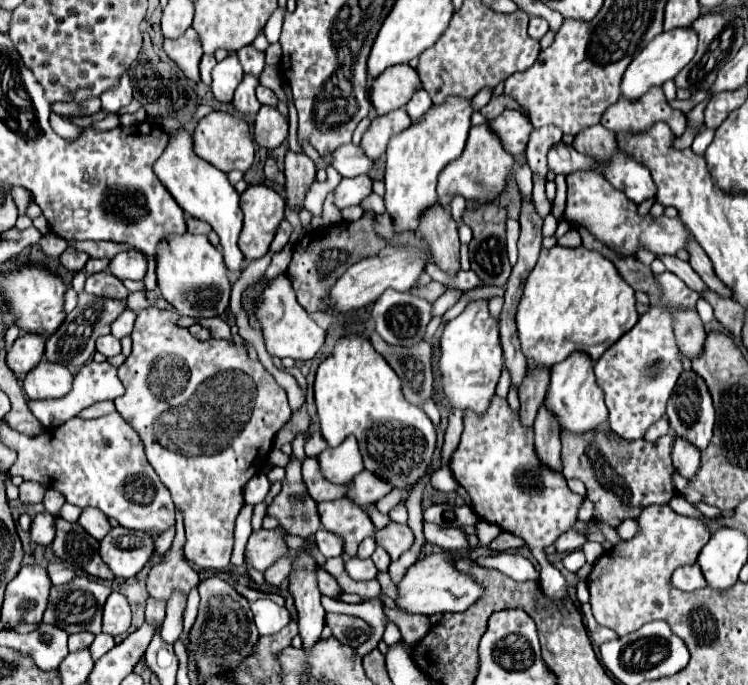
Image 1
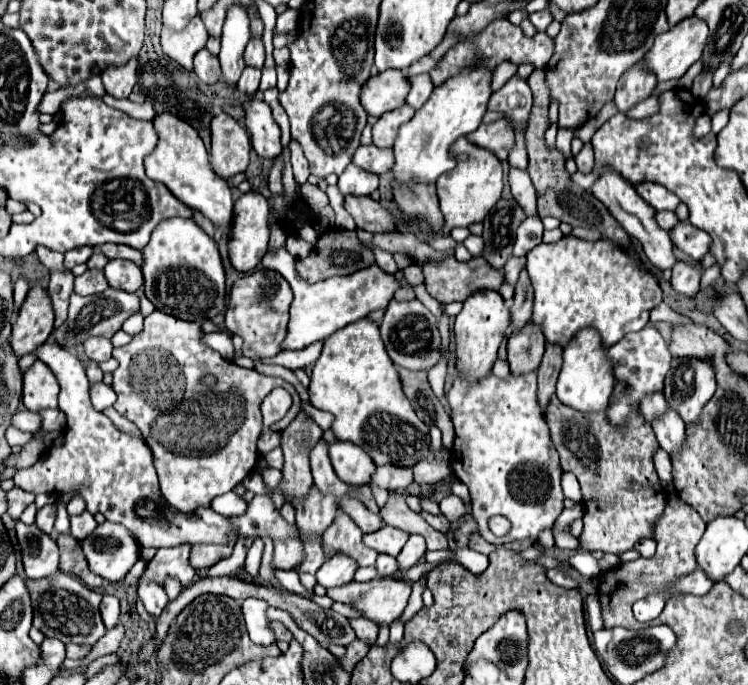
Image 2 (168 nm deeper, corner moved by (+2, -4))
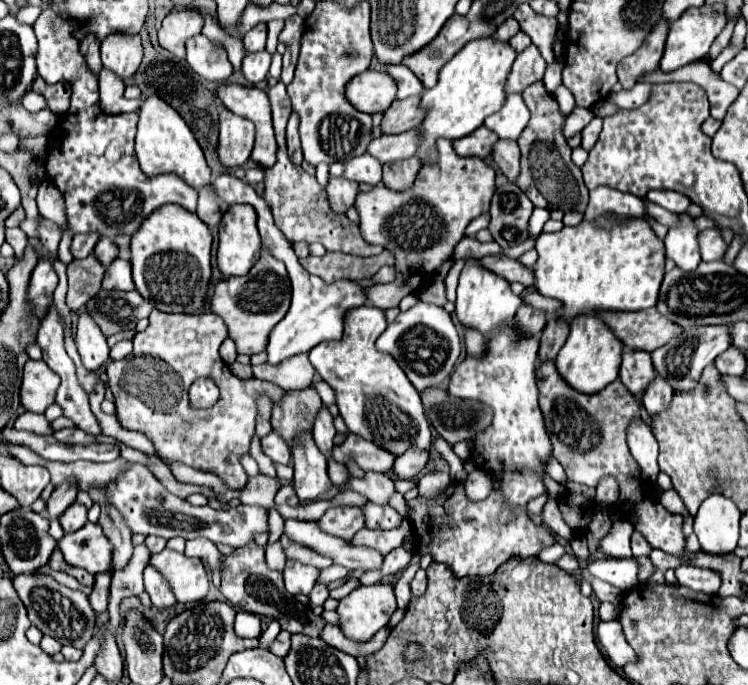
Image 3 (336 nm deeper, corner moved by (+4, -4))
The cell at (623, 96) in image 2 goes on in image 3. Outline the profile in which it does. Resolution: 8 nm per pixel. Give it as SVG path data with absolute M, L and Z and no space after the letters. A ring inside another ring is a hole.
M661 17L657 27L653 27L649 37L645 37L643 45L631 57L625 57L617 65L617 77L625 89L631 89L637 83L637 77L641 77L643 73L659 67L667 33L669 33L669 21Z

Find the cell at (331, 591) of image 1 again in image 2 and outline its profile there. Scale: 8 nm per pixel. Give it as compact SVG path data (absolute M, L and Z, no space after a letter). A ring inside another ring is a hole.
M377 577L367 583L351 581L341 587L331 587L327 595L333 601L357 607L365 619L377 625L389 625L403 615L411 597L411 585L405 579Z

